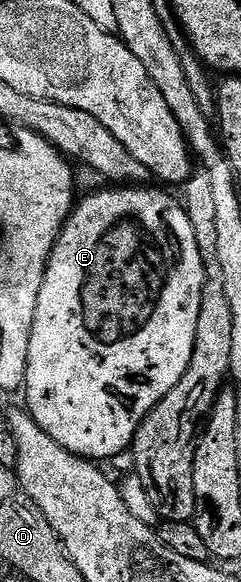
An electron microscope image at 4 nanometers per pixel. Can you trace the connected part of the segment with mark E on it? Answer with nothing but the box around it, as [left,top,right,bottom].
[22,185,204,461]

